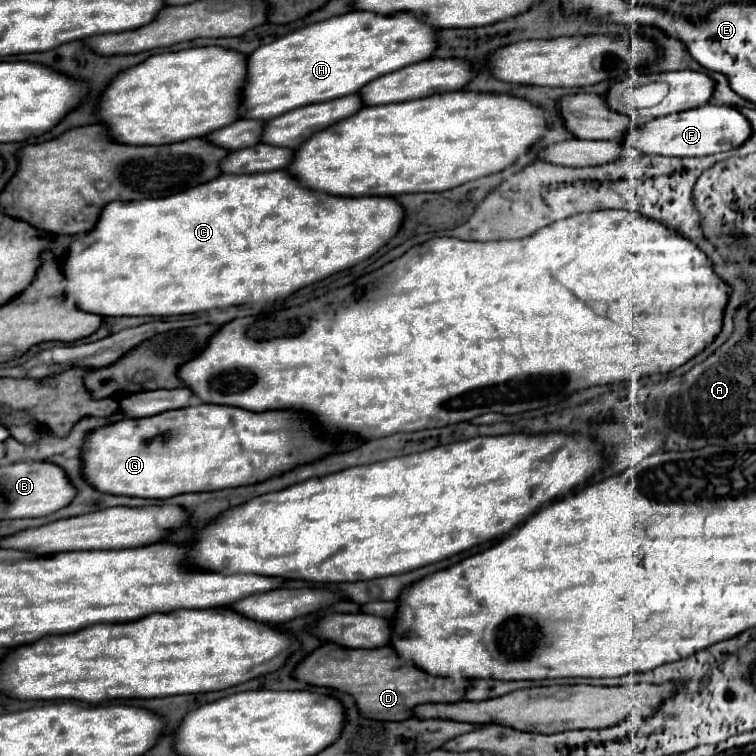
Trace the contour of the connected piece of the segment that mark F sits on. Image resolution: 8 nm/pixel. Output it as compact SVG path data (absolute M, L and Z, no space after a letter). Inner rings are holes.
M708 102L704 106L654 118L646 124L638 124L634 132L626 138L626 144L642 154L662 154L662 156L710 156L718 152L728 152L742 146L752 136L748 118L728 104Z

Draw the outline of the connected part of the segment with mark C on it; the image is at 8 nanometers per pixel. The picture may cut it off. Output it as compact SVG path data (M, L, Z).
M288 170L262 172L262 174L222 174L218 180L210 180L210 184L198 184L198 188L188 188L186 192L176 192L166 198L144 198L138 202L110 202L102 210L102 220L90 230L86 240L80 240L66 256L62 266L66 276L66 294L72 304L86 308L100 316L180 316L194 314L214 308L230 308L240 304L262 304L284 300L290 294L298 292L308 284L316 284L332 274L344 272L370 256L374 256L382 246L386 246L402 228L404 206L392 196L332 196L324 192L316 192L312 188L302 186Z

